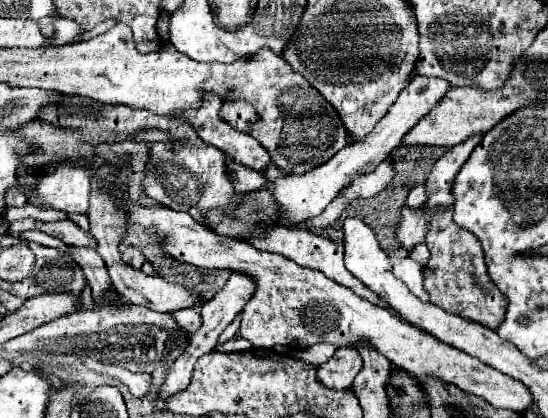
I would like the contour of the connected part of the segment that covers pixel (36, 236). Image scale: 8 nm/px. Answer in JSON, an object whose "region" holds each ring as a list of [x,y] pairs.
{"region":[[[29,230],[21,234],[21,238],[42,244],[47,247],[57,248],[62,251],[67,251],[67,245],[64,244],[60,239],[49,236],[46,233],[43,233],[38,230]]]}

